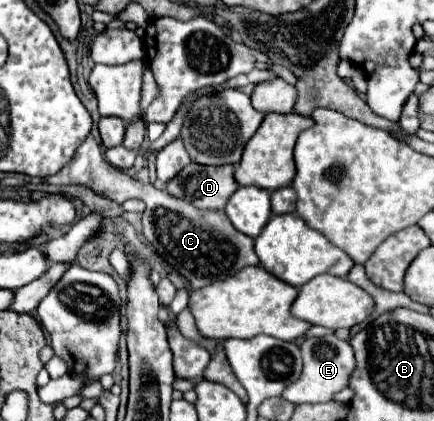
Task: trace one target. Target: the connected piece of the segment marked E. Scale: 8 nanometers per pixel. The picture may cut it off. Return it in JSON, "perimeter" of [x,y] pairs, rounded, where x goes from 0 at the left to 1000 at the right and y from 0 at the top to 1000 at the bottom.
{"perimeter":[[[751,796],[751,800],[705,800],[691,819],[696,829],[696,853],[700,853],[700,876],[696,891],[682,910],[673,910],[650,943],[664,948],[677,962],[691,957],[756,957],[770,948],[774,933],[783,933],[793,919],[802,919],[806,891],[820,872],[816,853],[816,829],[802,810],[779,805],[774,796]]]}

